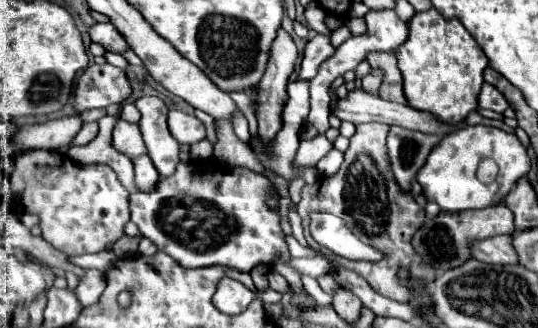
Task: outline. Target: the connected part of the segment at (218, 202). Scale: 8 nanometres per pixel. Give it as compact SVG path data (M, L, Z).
M179 163L177 171L171 177L159 181L157 191L153 193L133 193L131 201L131 221L139 227L141 235L151 239L161 251L177 259L183 267L207 267L207 265L225 265L237 267L239 271L251 271L257 265L271 265L277 257L297 269L301 275L321 277L329 273L329 261L315 259L295 259L289 253L285 243L285 233L281 229L279 215L269 207L269 199L279 199L279 191L275 185L261 173L255 173L247 167L221 167L211 165L213 173L207 173L207 163Z

